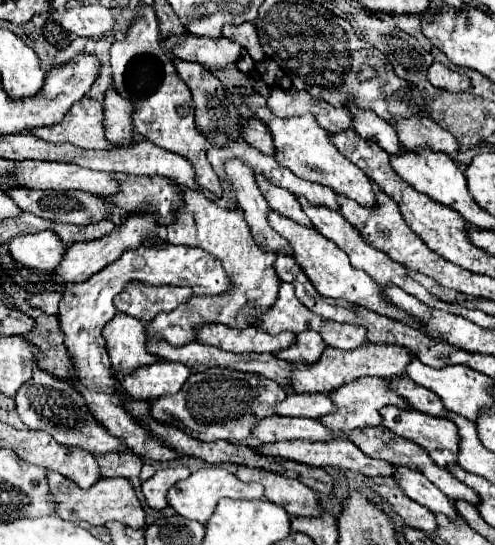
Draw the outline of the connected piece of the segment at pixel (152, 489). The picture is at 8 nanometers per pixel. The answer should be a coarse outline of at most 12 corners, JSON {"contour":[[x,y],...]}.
{"contour":[[187,465],[159,469],[141,489],[147,505],[165,509],[169,487],[187,479]]}

